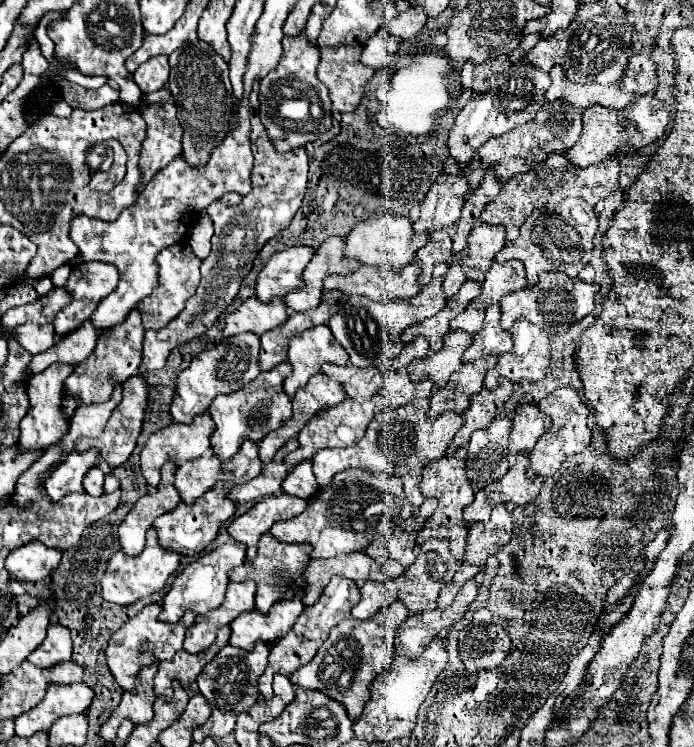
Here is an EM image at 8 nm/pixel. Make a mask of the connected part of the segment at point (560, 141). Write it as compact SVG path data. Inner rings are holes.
M542 97L538 101L538 111L532 115L530 123L520 123L520 127L512 127L512 131L501 137L489 139L479 149L478 157L482 163L487 163L493 167L496 177L500 183L504 183L506 175L518 175L528 171L532 163L556 163L558 161L558 151L570 149L582 135L582 109L564 101L548 101Z

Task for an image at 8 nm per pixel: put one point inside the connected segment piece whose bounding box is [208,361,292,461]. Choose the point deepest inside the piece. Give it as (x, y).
(237, 417)

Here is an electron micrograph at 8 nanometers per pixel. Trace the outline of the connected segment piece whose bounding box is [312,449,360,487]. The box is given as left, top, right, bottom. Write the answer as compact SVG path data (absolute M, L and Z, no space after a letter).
M324 449L324 451L320 451L316 455L316 459L312 459L318 485L320 487L328 485L332 475L348 469L348 463L352 463L352 459L360 459L360 451L348 451L348 449Z

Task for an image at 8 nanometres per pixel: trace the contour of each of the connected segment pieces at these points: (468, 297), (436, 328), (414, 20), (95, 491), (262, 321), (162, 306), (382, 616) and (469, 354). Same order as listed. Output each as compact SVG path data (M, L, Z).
M464 281L464 285L460 287L458 291L458 301L450 303L450 307L446 309L456 309L456 311L462 311L466 307L466 303L470 303L472 299L476 299L480 295L480 283L478 281Z
M436 315L436 317L424 319L424 321L412 325L410 329L404 331L402 341L410 343L414 337L422 335L422 337L428 339L432 351L438 351L442 347L442 343L444 343L444 333L448 331L448 317L450 315Z
M410 7L408 11L392 17L386 21L388 25L388 31L400 39L410 39L412 35L416 35L424 25L426 25L428 17L424 15L424 11L416 9L416 7Z
M98 467L90 469L90 489L86 489L90 495L100 495L102 491L102 483L104 483L104 473Z
M250 297L242 301L232 315L226 315L222 337L232 337L244 331L262 335L264 331L282 325L286 319L288 319L288 307L282 301L282 297L274 297L268 303L260 301L258 297Z
M180 241L174 243L172 247L160 251L160 255L156 257L158 261L158 285L156 289L138 303L138 309L142 313L142 325L144 329L162 329L168 325L168 319L176 317L188 295L192 295L192 291L196 291L196 283L200 283L200 259L194 255L192 247L188 241Z
M392 585L392 601L388 605L382 605L382 609L366 621L342 619L330 631L328 639L318 649L314 659L310 663L302 665L290 677L290 681L304 689L320 689L326 695L340 699L340 703L346 705L350 719L360 717L364 703L370 699L368 687L370 687L372 679L380 671L388 669L392 663L397 625L400 625L400 621L404 621L404 617L408 617L408 609L400 601L400 589L394 589L394 585Z
M490 305L488 311L486 311L482 329L476 333L476 337L472 339L472 345L462 355L464 363L480 359L480 357L490 355L490 353L500 355L500 353L506 353L506 351L512 349L510 333L504 331L498 321L500 321L500 307Z

